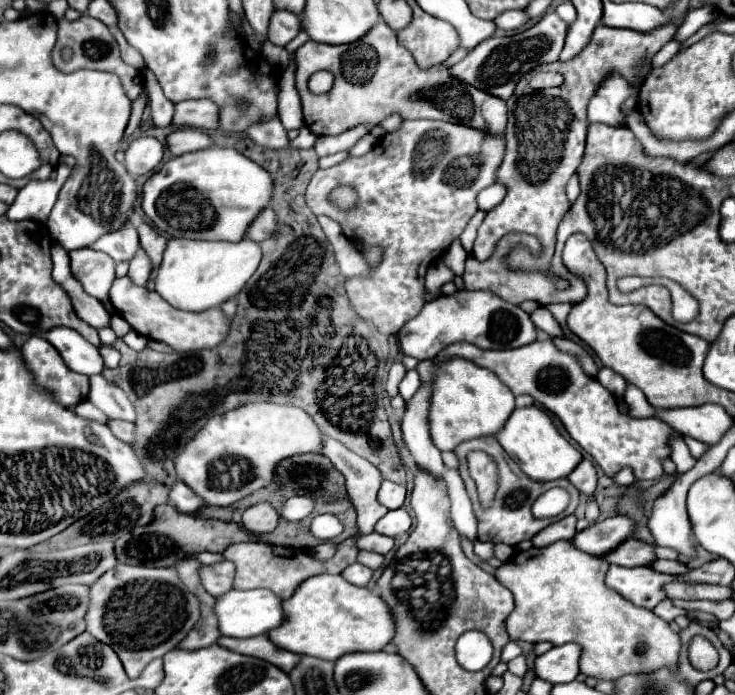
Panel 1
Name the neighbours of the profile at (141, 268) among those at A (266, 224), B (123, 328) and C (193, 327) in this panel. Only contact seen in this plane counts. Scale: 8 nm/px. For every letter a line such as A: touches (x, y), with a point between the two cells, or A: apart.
A: apart
B: apart
C: touches (134, 282)

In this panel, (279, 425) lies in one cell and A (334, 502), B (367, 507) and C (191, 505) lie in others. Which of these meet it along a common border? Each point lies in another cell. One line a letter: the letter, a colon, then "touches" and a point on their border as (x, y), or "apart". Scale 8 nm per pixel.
A: touches (290, 457)
B: touches (322, 444)
C: touches (194, 490)

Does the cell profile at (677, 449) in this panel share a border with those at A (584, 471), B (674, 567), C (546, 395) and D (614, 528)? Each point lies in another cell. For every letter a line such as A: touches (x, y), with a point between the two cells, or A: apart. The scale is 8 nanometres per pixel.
A: apart
B: apart
C: touches (667, 443)
D: apart

